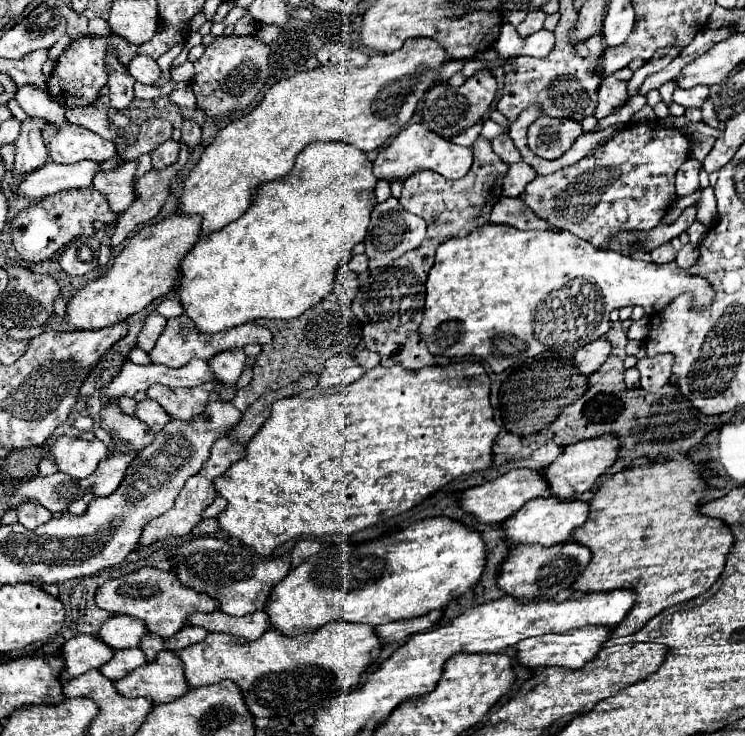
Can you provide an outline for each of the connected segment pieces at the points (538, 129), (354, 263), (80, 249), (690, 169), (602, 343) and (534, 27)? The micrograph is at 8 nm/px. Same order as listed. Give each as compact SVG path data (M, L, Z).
M539 117L529 127L529 149L543 159L559 159L583 133L577 121L551 121L549 117Z
M363 253L363 255L351 257L349 263L347 263L347 267L349 267L351 271L355 271L355 273L365 273L365 271L367 271L367 255Z
M95 237L77 239L63 251L63 255L59 257L59 265L69 275L87 275L97 267L99 247L101 243Z
M689 159L677 173L677 195L687 197L699 189L699 171L701 163L695 159Z
M597 339L575 353L575 367L583 375L591 375L607 361L609 353L611 353L611 343L607 339Z
M531 11L531 13L527 13L527 19L517 27L517 33L519 33L521 37L529 37L529 35L537 33L537 31L541 29L541 17L545 19L545 15L539 13L539 11Z

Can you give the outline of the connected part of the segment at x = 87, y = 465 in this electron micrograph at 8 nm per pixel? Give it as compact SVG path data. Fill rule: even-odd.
M67 435L55 441L55 445L51 447L51 453L59 465L59 471L75 479L89 477L97 469L97 465L109 457L109 449L103 441L99 439L83 441Z

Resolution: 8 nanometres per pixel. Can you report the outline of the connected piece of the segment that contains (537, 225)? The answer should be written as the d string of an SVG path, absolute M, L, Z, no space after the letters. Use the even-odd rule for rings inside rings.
M503 197L495 205L495 209L491 213L491 223L511 225L511 227L517 227L521 231L549 229L547 221L535 217L535 213L531 213L531 209L527 209L527 205L523 205L521 199L509 199L509 197Z

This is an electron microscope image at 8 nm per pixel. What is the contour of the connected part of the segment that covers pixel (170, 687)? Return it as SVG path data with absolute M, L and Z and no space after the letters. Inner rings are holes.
M161 651L155 661L145 663L113 685L123 697L149 697L155 705L169 703L189 689L183 677L183 663L171 651Z

